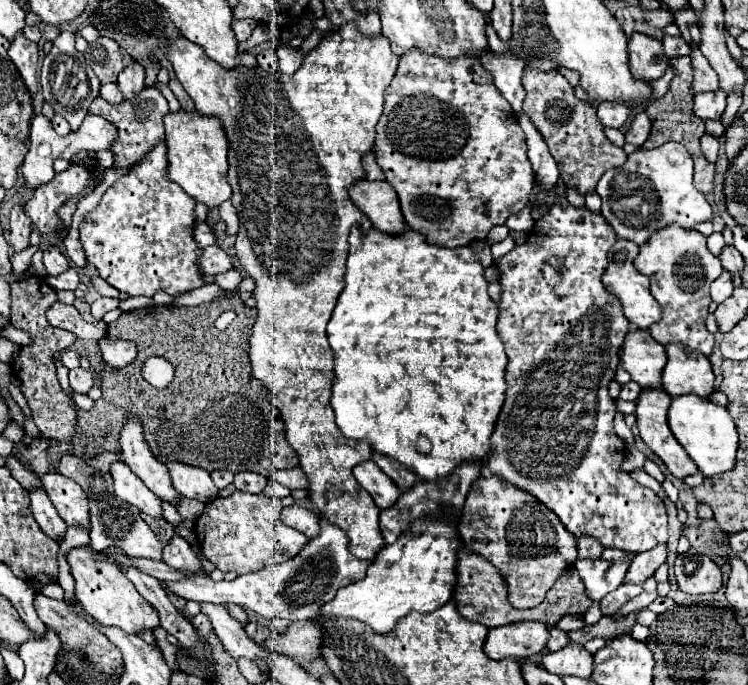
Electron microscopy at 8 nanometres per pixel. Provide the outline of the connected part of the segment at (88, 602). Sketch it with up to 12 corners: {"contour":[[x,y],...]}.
{"contour":[[68,552],[76,600],[102,626],[142,634],[158,612],[112,562]]}

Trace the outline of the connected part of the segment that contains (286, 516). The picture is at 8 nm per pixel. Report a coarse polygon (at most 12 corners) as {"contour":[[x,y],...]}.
{"contour":[[304,506],[282,508],[286,526],[318,536],[318,516]]}

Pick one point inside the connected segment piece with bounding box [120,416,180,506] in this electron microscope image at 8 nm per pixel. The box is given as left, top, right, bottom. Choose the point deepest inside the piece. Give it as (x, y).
(151, 472)

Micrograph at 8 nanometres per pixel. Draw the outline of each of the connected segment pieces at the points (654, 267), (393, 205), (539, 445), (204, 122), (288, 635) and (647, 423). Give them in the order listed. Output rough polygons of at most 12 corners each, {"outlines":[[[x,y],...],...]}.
{"outlines":[[[664,226],[634,260],[662,306],[650,334],[708,356],[720,258],[694,228]],[[354,182],[350,198],[376,230],[406,230],[388,182]],[[562,198],[496,262],[488,468],[576,538],[666,544],[620,470],[618,236]],[[164,116],[168,178],[208,208],[232,196],[222,120]],[[294,622],[266,642],[266,650],[294,662],[320,656],[322,628]],[[642,390],[636,402],[644,444],[684,480],[698,468],[666,426],[672,398]]]}

